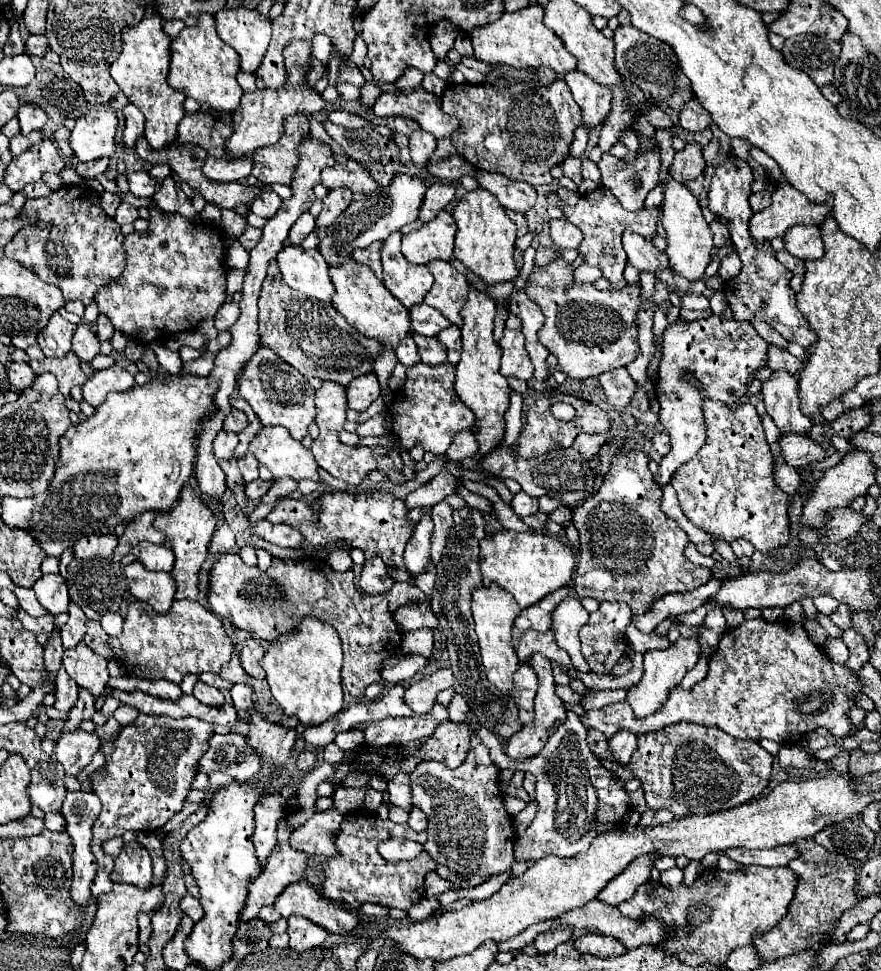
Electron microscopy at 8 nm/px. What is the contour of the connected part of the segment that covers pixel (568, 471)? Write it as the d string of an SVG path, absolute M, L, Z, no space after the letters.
M511 391L511 405L505 413L505 441L503 441L503 447L499 449L493 449L483 461L481 465L485 467L485 471L489 471L491 475L497 475L501 479L515 479L523 491L531 497L541 497L541 495L549 495L549 497L557 497L563 505L571 507L571 505L577 505L579 501L585 501L591 491L593 491L593 483L595 483L595 473L591 471L589 463L579 457L579 451L575 451L573 447L569 449L555 449L547 455L539 455L535 459L519 459L519 455L511 455L511 447L515 445L515 439L519 439L519 431L523 427L523 421L521 421L521 409L523 409L523 395Z

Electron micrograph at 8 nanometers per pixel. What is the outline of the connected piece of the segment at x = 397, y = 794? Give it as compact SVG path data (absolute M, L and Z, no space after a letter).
M399 773L391 781L387 781L387 793L389 793L389 799L395 807L411 813L411 809L413 809L411 785L409 785L409 777L405 773Z

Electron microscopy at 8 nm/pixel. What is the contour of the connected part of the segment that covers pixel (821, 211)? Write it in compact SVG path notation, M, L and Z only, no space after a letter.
M789 183L773 191L771 207L757 211L749 221L749 231L757 245L763 241L783 237L793 225L821 225L823 217L831 211L827 203L813 203Z

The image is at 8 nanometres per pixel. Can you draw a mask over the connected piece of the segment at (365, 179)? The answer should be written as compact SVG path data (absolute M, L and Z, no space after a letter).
M353 159L343 165L325 167L321 171L321 179L327 189L349 187L353 193L369 193L377 189L377 183L371 179L371 175L367 175L367 169L361 163L355 163Z

